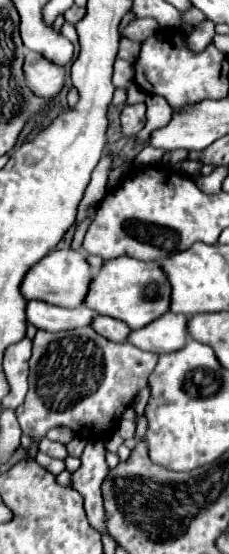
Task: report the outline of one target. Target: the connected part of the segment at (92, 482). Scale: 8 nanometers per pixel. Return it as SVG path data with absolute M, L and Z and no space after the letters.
M90 439L86 443L86 449L82 453L82 467L72 473L72 485L74 489L84 497L86 503L86 515L90 525L98 531L98 533L106 533L108 535L108 527L104 525L104 505L102 505L102 493L100 493L100 485L108 473L108 465L106 465L106 449L104 449L104 441L102 439Z

